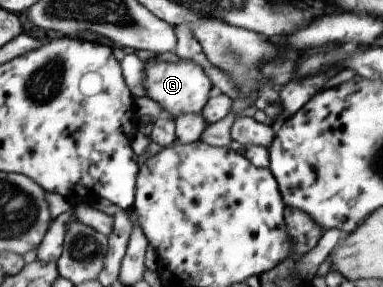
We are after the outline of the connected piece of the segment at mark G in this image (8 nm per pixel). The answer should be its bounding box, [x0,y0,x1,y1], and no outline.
[143,56,215,119]

